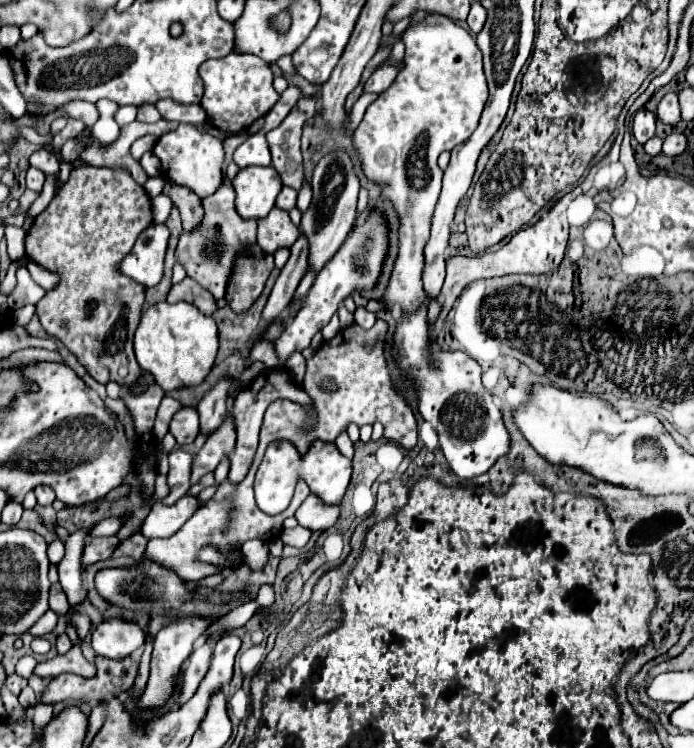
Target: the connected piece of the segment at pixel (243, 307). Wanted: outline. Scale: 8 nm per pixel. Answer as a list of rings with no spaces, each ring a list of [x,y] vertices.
[[[252,254],[238,256],[234,260],[234,272],[230,274],[230,286],[226,286],[224,300],[228,306],[240,314],[246,312],[254,300],[262,294],[264,284],[274,270],[274,256],[266,254],[264,258],[256,260]]]

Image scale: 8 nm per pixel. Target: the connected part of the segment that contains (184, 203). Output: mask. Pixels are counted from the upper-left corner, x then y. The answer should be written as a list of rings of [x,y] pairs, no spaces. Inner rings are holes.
[[[166,182],[164,194],[170,196],[174,206],[180,210],[184,230],[194,232],[194,228],[198,228],[198,224],[202,222],[202,200],[188,188],[172,184],[172,182]]]

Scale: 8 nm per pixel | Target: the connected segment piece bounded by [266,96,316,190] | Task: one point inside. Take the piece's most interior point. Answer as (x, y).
(284, 141)

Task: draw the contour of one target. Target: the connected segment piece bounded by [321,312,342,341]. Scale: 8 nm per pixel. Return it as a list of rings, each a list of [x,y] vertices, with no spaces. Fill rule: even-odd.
[[[336,312],[334,316],[332,316],[330,322],[322,328],[321,333],[324,337],[325,341],[331,340],[338,332],[342,330],[339,322],[338,313]]]

